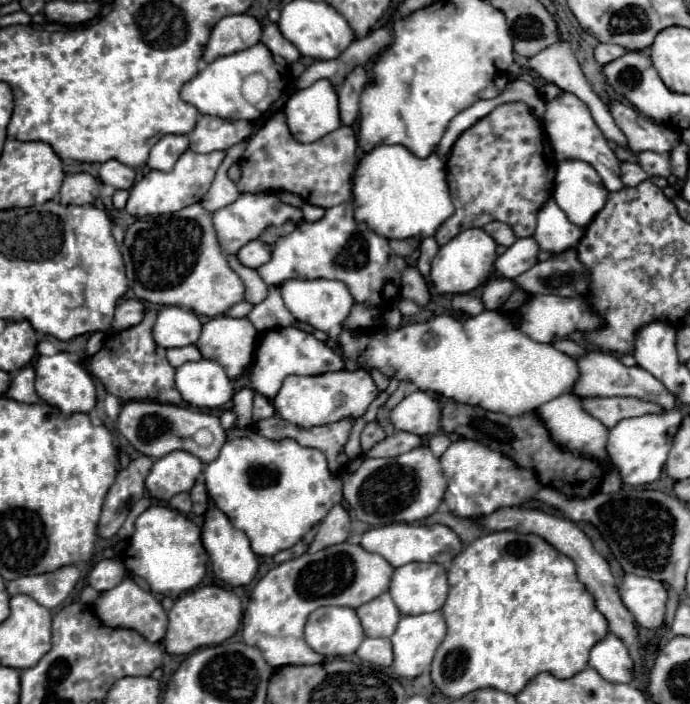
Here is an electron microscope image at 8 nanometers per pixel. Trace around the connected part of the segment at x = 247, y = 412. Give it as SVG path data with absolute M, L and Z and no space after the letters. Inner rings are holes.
M243 387L239 389L235 395L233 395L233 403L235 403L235 411L239 415L239 421L237 421L237 427L249 427L253 421L251 421L251 409L253 409L253 395L255 391L251 387Z

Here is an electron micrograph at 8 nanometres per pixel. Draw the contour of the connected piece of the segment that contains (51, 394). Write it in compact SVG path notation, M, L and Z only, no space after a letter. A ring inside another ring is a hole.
M57 353L53 357L39 357L35 371L37 371L35 389L37 389L39 399L51 407L57 407L63 415L89 413L95 407L95 383L79 363L71 361L69 353Z

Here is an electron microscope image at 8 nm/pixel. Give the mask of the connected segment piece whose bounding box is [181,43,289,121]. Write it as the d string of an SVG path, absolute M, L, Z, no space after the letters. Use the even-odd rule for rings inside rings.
M257 43L249 49L243 49L239 53L233 53L233 55L219 57L213 63L209 63L203 71L199 71L199 75L195 79L191 79L189 83L183 85L181 99L195 105L199 109L199 113L203 113L203 115L217 115L223 119L255 121L269 109L269 105L283 93L283 89L287 85L289 85L289 75L283 71L283 67L279 63L275 63L271 51L263 43ZM251 73L261 73L269 81L269 95L257 105L249 105L245 101L245 97L241 95L243 79Z

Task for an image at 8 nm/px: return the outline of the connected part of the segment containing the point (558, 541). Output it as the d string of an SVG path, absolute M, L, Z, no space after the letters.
M499 509L495 511L491 517L483 517L481 523L487 527L487 529L493 529L493 531L503 531L503 529L511 529L511 531L517 531L517 533L535 533L539 537L543 537L547 543L551 543L557 551L561 551L563 555L571 557L575 567L577 567L577 575L579 575L579 581L583 581L583 585L589 589L589 593L595 597L595 603L597 603L597 609L605 615L605 619L609 621L609 631L615 633L617 637L623 639L623 643L629 647L629 653L635 661L635 667L641 667L641 657L637 655L637 629L635 629L635 621L631 617L631 613L627 611L627 607L623 605L619 593L617 593L617 587L615 587L615 579L611 575L611 569L609 569L609 563L595 551L593 543L589 541L589 537L569 519L561 519L561 517L553 517L549 513L543 513L539 509Z

